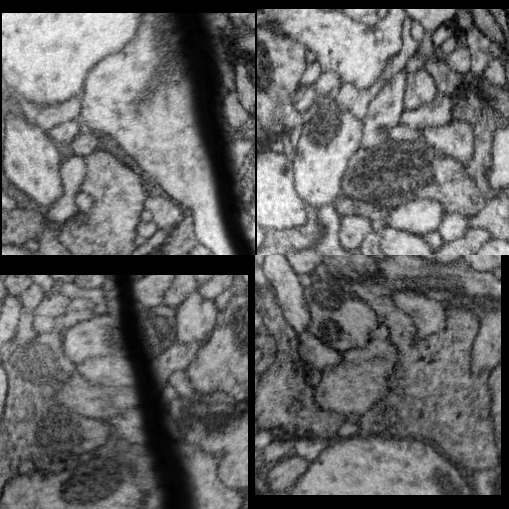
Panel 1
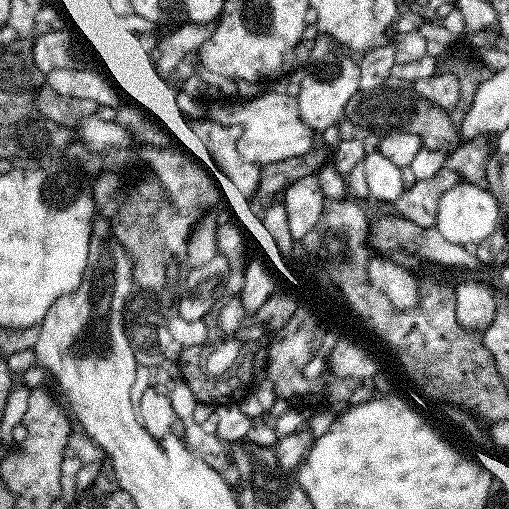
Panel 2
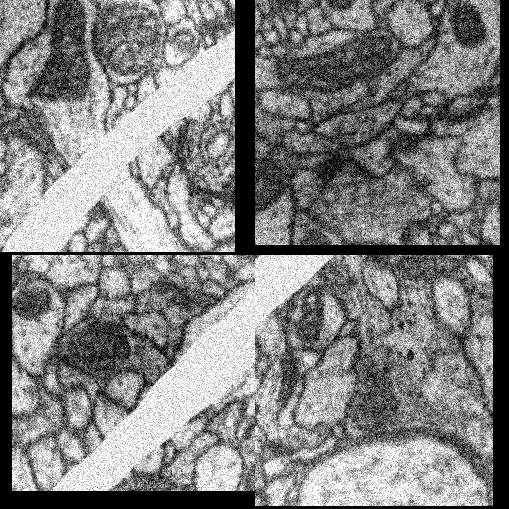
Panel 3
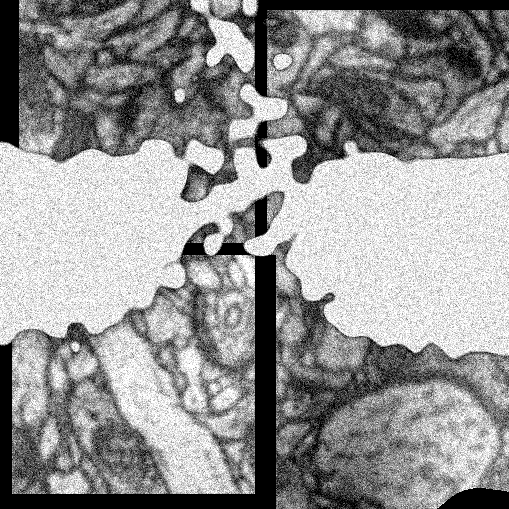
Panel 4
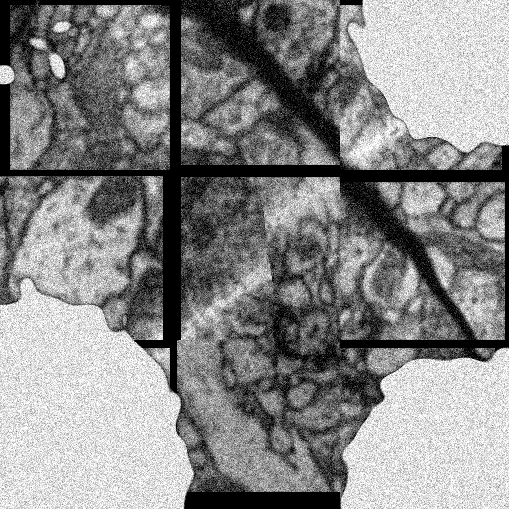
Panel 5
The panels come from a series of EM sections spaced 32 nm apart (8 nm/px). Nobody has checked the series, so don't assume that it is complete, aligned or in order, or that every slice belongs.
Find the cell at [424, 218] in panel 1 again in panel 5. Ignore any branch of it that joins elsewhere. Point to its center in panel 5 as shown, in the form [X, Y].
[443, 157]

